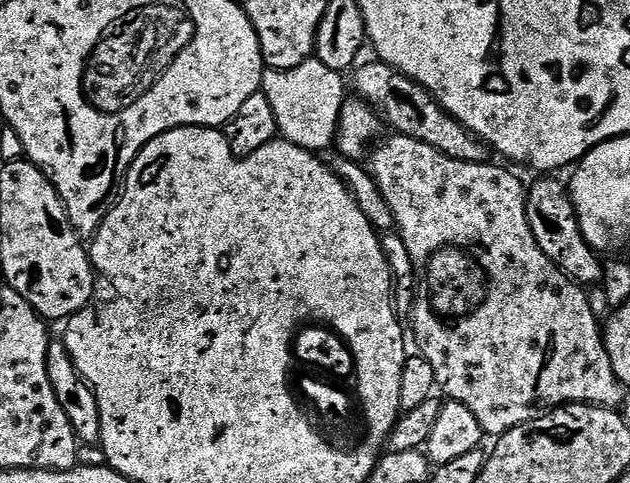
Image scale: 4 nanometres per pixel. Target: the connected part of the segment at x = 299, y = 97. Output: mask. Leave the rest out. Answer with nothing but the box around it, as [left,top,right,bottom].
[261,57,346,153]

